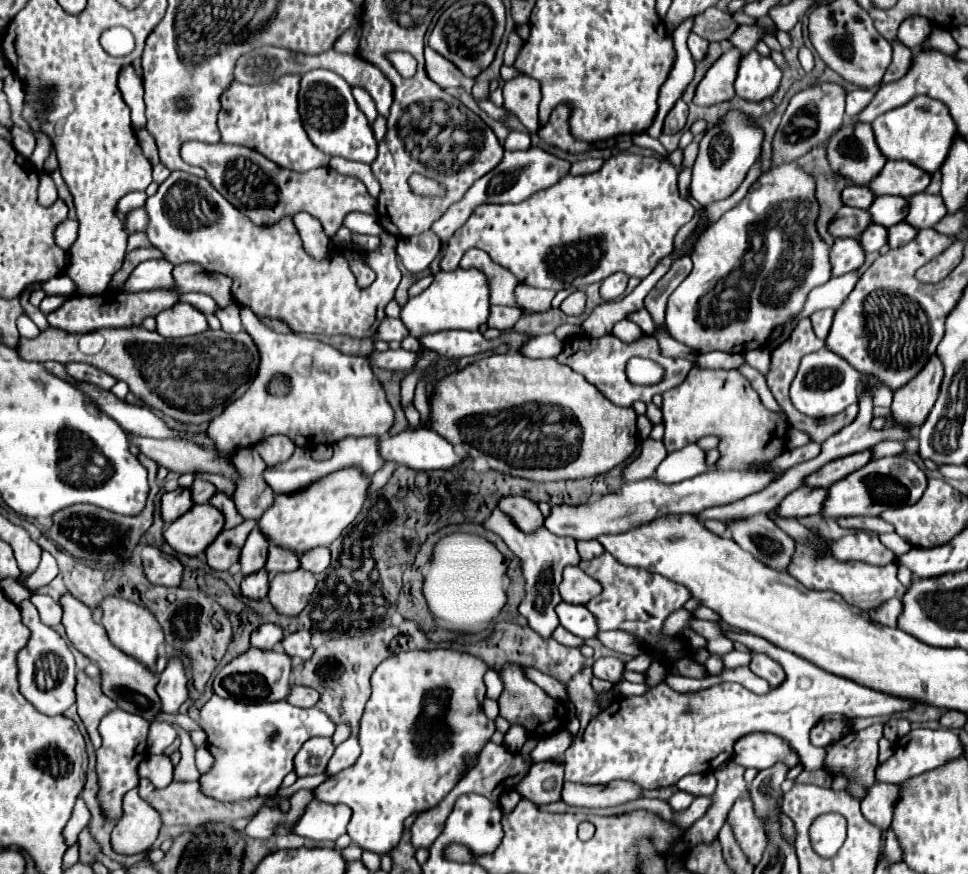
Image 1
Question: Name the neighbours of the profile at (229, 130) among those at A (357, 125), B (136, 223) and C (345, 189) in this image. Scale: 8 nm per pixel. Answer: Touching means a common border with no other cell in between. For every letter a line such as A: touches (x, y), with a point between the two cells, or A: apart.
A: touches (303, 125)
B: apart
C: touches (272, 160)

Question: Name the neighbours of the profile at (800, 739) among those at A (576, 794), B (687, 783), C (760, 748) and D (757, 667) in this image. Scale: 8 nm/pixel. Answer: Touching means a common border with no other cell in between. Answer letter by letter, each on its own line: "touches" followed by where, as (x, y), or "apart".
A: touches (606, 782)
B: touches (693, 773)
C: touches (773, 734)
D: touches (775, 660)

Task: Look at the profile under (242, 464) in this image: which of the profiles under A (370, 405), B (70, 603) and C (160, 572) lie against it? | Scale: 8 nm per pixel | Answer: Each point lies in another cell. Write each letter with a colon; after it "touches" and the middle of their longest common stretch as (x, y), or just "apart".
A: touches (242, 448)
B: apart
C: apart

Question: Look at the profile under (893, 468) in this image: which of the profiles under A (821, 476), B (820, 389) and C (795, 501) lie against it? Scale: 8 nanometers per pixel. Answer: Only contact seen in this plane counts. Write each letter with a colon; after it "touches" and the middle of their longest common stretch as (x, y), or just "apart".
A: touches (849, 473)
B: apart
C: touches (822, 501)

